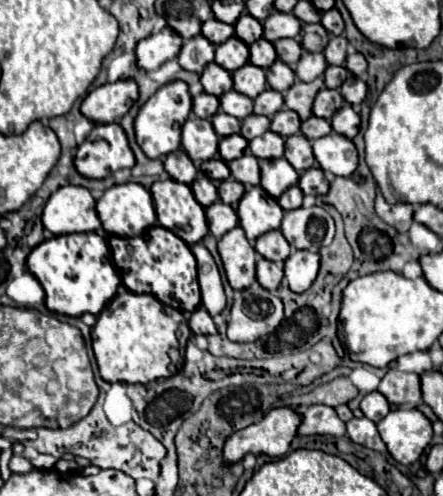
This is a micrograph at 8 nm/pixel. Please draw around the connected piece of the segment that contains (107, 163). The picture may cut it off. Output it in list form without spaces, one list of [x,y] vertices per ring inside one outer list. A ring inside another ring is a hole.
[[[96,124],[88,138],[78,146],[76,170],[92,180],[102,180],[120,168],[134,166],[134,154],[118,124]]]

